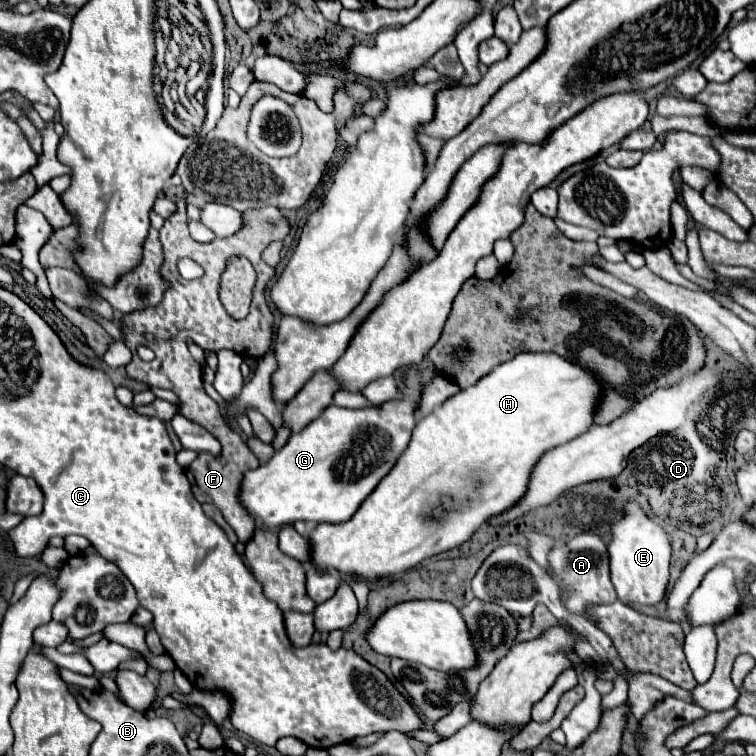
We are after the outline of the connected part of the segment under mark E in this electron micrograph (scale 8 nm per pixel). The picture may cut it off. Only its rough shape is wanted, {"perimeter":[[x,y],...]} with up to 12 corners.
{"perimeter":[[637,501],[611,525],[617,597],[657,605],[669,583],[667,533]]}

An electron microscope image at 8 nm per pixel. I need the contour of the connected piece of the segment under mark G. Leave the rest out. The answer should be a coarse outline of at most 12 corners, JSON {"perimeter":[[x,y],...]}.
{"perimeter":[[427,375],[329,405],[241,503],[269,529],[351,519],[405,451]]}

